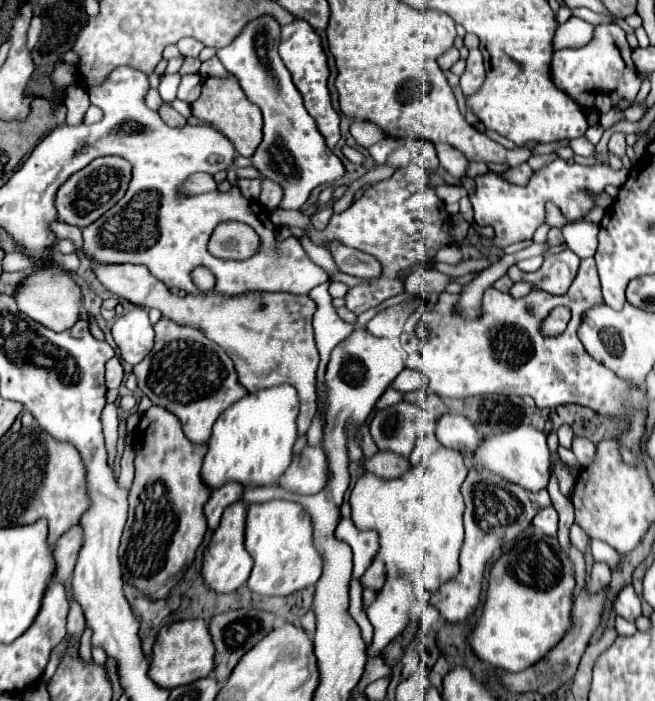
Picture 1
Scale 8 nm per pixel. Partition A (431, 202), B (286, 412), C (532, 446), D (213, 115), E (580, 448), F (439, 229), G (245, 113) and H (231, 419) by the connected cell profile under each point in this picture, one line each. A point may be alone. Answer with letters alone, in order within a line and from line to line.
A F
B H
C
D G
E

